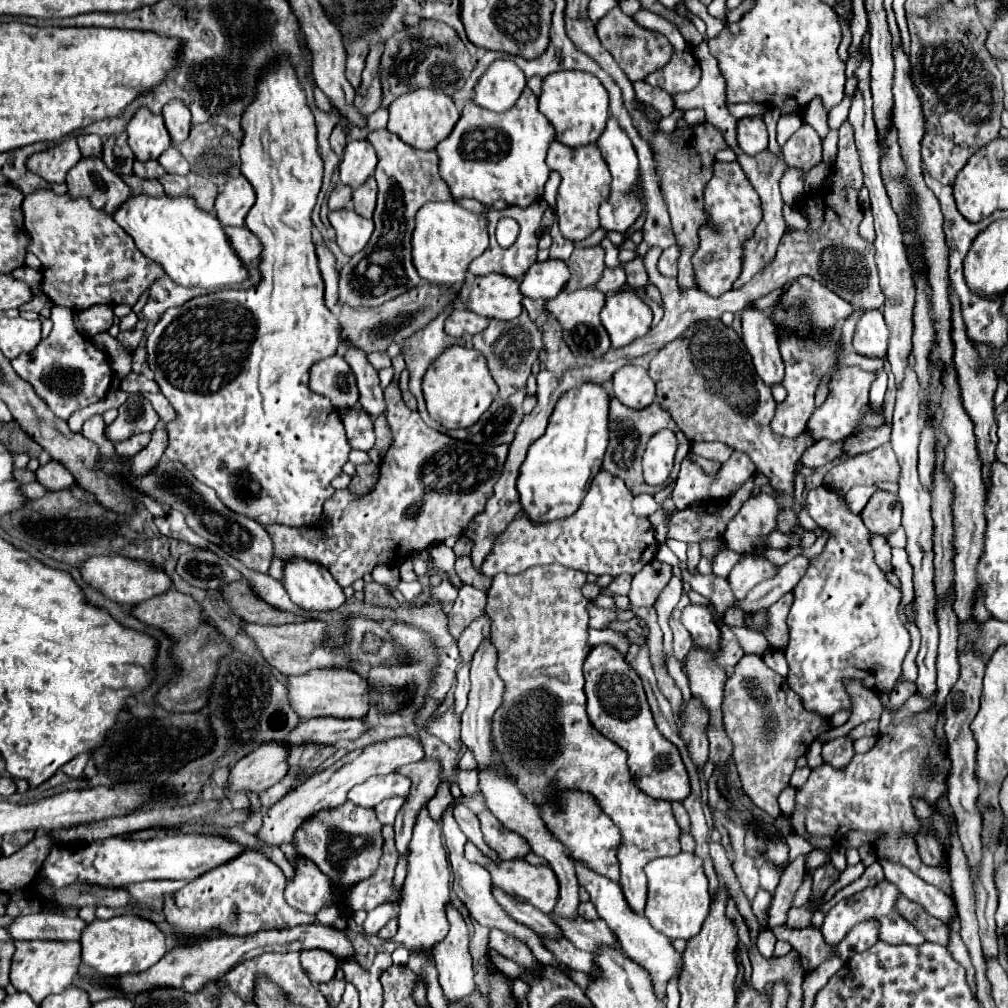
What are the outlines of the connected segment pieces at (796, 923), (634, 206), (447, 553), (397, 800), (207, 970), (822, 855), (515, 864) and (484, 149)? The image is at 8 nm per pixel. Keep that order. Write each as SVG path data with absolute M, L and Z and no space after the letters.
M801 906L801 908L791 908L787 914L787 922L789 928L803 928L811 924L811 910L809 906Z
M611 116L607 120L607 128L601 134L601 138L597 140L597 146L603 152L603 158L611 170L613 182L611 182L611 198L607 202L601 204L599 208L599 218L601 218L601 228L603 230L617 230L617 232L625 232L633 226L633 222L639 218L639 214L643 212L643 204L637 198L637 174L639 174L639 164L637 164L637 154L635 148L627 136L627 132L619 126L619 122Z
M437 544L430 549L430 555L430 567L436 568L448 575L451 585L456 590L459 590L463 583L454 570L456 556L453 550L444 544Z
M393 797L379 803L374 811L378 820L383 825L393 825L395 818L401 806L403 806L405 799L403 797Z
M305 924L305 926L293 926L293 928L279 928L279 930L261 930L255 934L247 936L215 936L209 940L203 940L193 946L173 946L153 968L147 968L145 972L129 972L125 976L117 978L99 978L99 976L83 976L85 982L93 986L105 986L105 988L115 988L123 990L127 994L139 994L139 992L149 992L153 988L179 988L183 992L199 992L203 984L213 982L233 970L237 964L261 956L265 952L303 952L311 948L321 948L327 952L333 952L339 960L343 958L353 958L353 946L347 940L347 936L341 930L323 926L323 924Z
M816 849L807 856L805 867L807 869L815 870L816 868L831 861L830 855L823 850Z
M469 842L465 846L465 858L467 860L473 860L477 864L483 864L491 878L493 878L493 884L503 888L505 892L509 892L511 896L517 896L529 904L533 904L535 908L539 908L541 912L551 912L555 908L555 902L557 902L557 896L559 896L559 882L557 882L557 876L555 872L549 868L549 866L531 866L527 860L501 860L501 862L493 862L491 858L487 858L473 842Z
M525 88L515 108L505 114L479 108L469 100L451 134L435 146L439 156L439 174L447 182L455 200L475 198L485 208L495 200L507 200L521 208L543 196L551 168L545 164L547 148L555 138L553 124L539 112L537 96Z

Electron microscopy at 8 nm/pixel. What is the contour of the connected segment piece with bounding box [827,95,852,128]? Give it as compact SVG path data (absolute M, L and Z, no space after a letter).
M845 95L843 100L829 111L827 120L829 128L839 128L847 119L851 102L852 99Z

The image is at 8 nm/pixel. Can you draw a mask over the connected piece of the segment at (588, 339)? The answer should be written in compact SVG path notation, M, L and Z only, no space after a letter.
M583 288L583 290L571 292L571 294L561 292L553 300L549 300L545 304L545 308L549 308L549 312L553 312L553 316L557 316L557 320L561 320L563 338L573 352L577 352L581 356L603 356L611 348L609 334L599 320L599 312L601 312L603 304L605 304L603 292L599 292L597 288Z

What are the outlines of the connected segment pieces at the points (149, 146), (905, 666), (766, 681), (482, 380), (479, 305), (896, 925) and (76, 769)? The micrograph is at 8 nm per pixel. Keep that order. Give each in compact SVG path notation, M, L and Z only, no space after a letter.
M137 108L135 116L127 124L129 146L137 160L157 160L165 148L171 146L171 136L163 124L163 116L149 108Z
M910 646L910 649L902 664L901 676L899 677L899 680L897 680L897 682L904 682L904 681L915 682L917 676L918 676L918 668L916 665L916 661L914 659L914 652L913 650L911 650Z
M745 654L737 662L725 684L723 712L743 790L757 808L777 818L781 814L777 796L789 784L797 758L809 750L817 736L817 718L821 720L821 730L827 730L827 720L805 712L801 698L791 692L787 680L773 672L763 662L763 656L757 654Z
M451 346L429 366L423 378L423 394L425 394L429 416L435 422L445 426L447 430L469 428L491 406L493 398L497 396L497 384L489 376L485 358L475 348Z
M501 274L475 276L473 282L465 282L457 292L457 302L465 304L467 310L499 320L517 318L523 310L521 300L523 294L519 292L519 282Z
M881 880L877 886L865 888L865 890L857 892L857 894L853 894L851 898L845 898L845 900L837 902L837 904L829 910L829 914L825 916L823 930L821 930L823 936L825 936L825 940L827 940L827 944L839 944L839 942L847 936L847 932L849 932L853 926L857 926L857 924L861 924L861 922L869 922L869 920L879 922L879 939L881 941L888 944L915 944L915 946L917 946L917 944L923 944L923 942L925 942L923 934L921 934L909 920L905 920L905 918L899 914L899 910L895 908L899 896L901 896L901 892L899 892L899 888L897 888L895 884L891 884L889 880Z
M79 754L73 760L69 760L69 764L65 764L65 768L61 768L69 778L81 778L83 776L83 768L89 760L89 754Z

